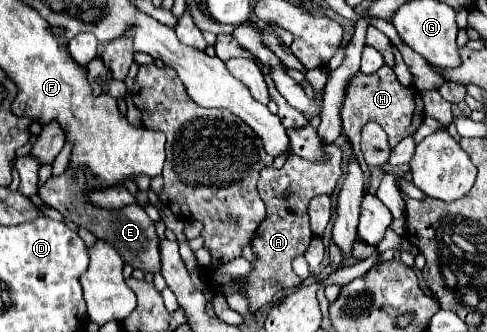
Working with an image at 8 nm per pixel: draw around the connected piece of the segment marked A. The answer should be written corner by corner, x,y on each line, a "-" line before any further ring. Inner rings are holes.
335,144
326,146
326,156
322,160
302,160
300,156
292,154
280,170
268,166
260,172
258,192
266,204
266,220
262,220
252,240
252,250
258,256
254,262
254,272
244,276
244,296
250,302
250,312
256,312
264,304
272,302
276,292
286,288
298,288
298,276
292,270
292,260
304,254
312,240
310,222
306,214
308,202
316,194
330,194
342,174
342,151
-
286,192
288,198
284,198

